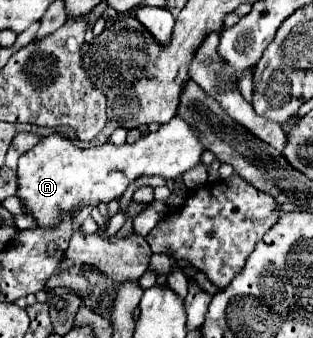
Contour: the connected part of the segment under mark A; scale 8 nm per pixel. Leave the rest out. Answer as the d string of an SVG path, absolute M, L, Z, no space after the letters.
M174 115L170 123L160 125L158 131L140 137L136 143L78 149L72 139L62 135L50 135L40 139L30 151L18 159L18 191L16 197L24 205L24 213L30 215L36 227L54 229L64 217L76 217L84 207L96 207L118 199L124 189L142 175L158 175L164 179L178 179L184 171L196 167L206 151L198 139L194 127L180 115Z

